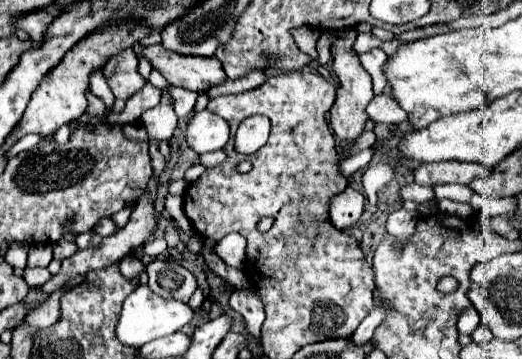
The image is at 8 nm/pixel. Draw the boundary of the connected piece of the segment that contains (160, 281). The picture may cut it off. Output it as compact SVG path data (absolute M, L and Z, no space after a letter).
M153 261L147 265L147 275L149 289L163 299L177 299L187 303L197 289L195 275L177 263Z

